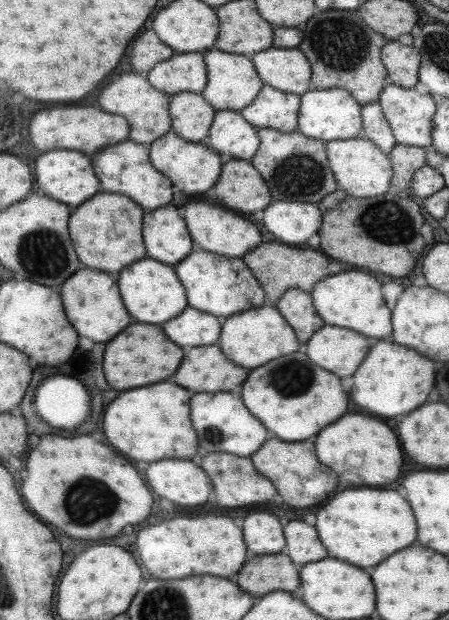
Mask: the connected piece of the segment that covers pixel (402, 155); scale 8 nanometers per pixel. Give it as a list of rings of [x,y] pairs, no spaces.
[[[395,144],[387,154],[392,170],[390,184],[394,186],[396,192],[410,188],[413,173],[426,162],[426,151],[424,147]]]

